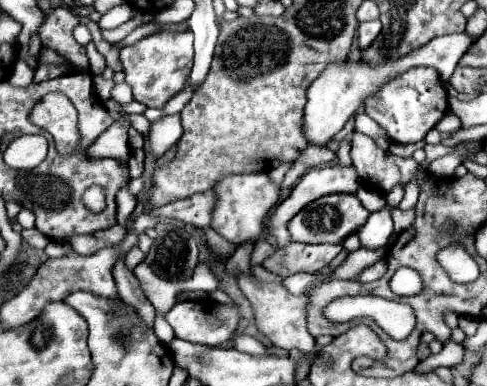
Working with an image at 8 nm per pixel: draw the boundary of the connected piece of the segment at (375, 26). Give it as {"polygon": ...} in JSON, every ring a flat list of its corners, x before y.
{"polygon":[[379,20,361,22,359,24,359,48,365,50,375,40,375,36,379,34,379,30,381,30,381,22]]}

